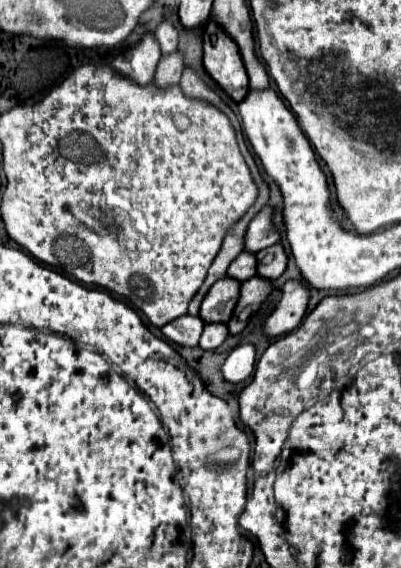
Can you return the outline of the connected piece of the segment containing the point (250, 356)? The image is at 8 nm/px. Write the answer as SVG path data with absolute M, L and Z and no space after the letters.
M243 344L233 350L233 354L227 356L227 362L221 366L223 380L231 384L239 384L247 380L253 374L255 368L255 346Z

